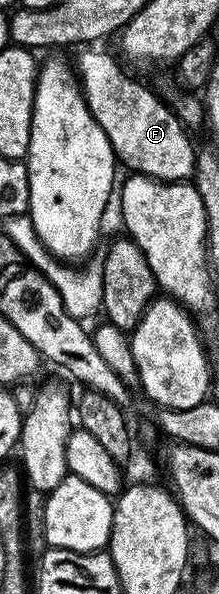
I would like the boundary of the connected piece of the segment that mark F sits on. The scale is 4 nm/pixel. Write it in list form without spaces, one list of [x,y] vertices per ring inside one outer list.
[[[86,47],[76,61],[76,76],[90,114],[108,135],[115,158],[130,168],[131,174],[142,173],[157,181],[189,182],[194,176],[196,148],[182,120],[146,85],[129,77],[118,66],[119,58],[105,53],[102,47]]]

